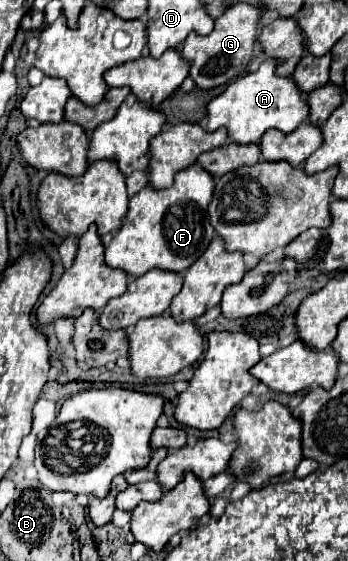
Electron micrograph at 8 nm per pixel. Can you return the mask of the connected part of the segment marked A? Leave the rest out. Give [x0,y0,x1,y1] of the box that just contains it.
[206,59,308,143]

